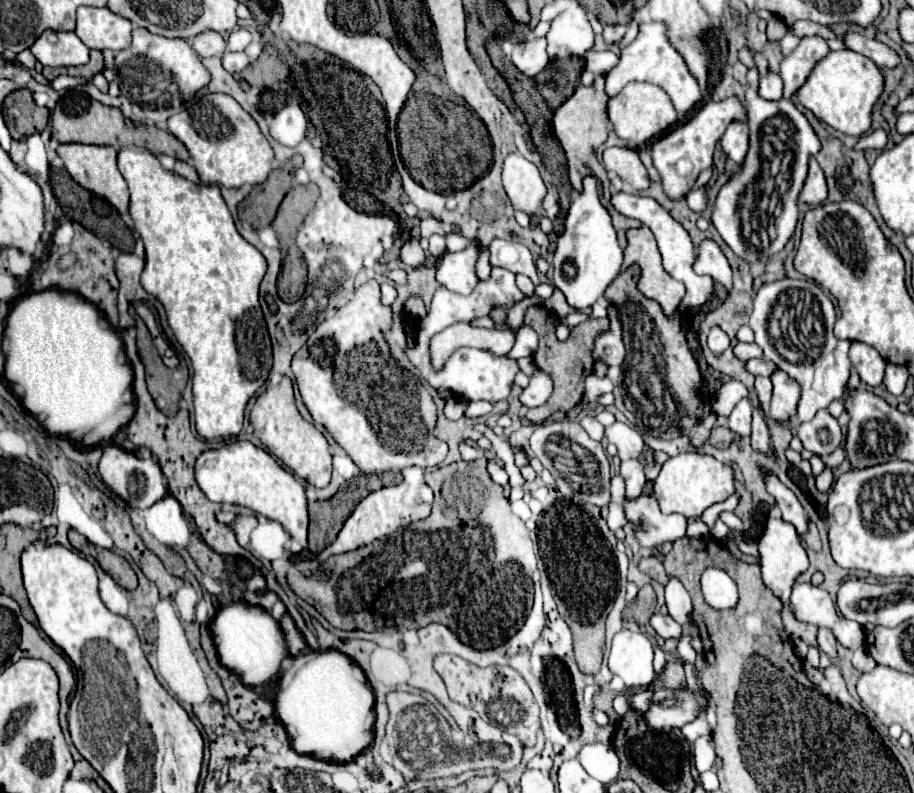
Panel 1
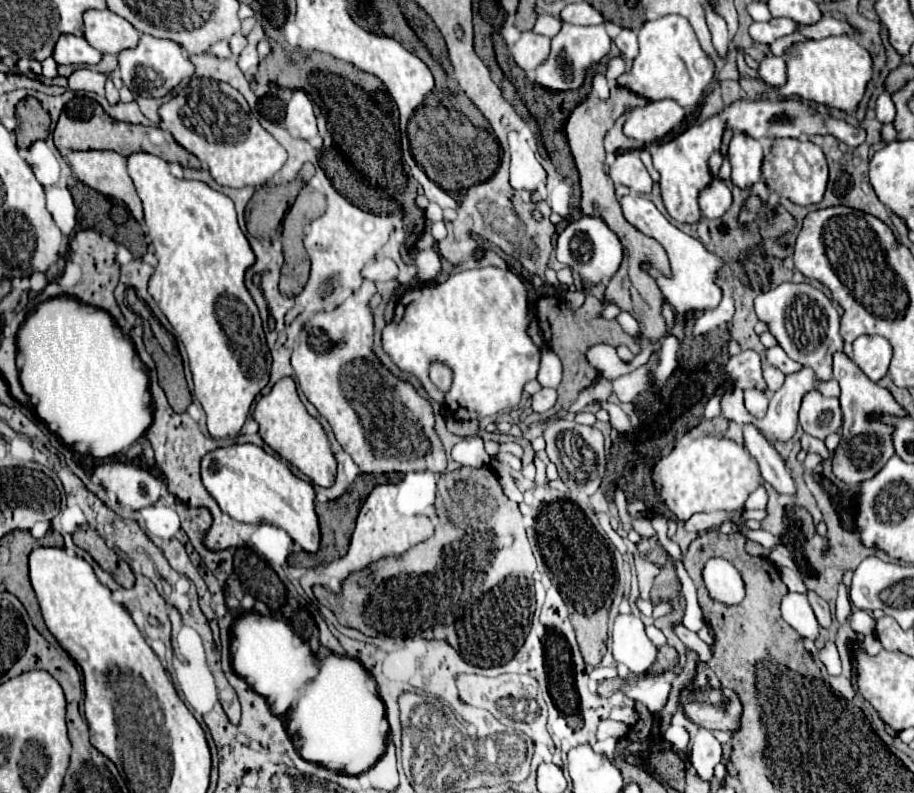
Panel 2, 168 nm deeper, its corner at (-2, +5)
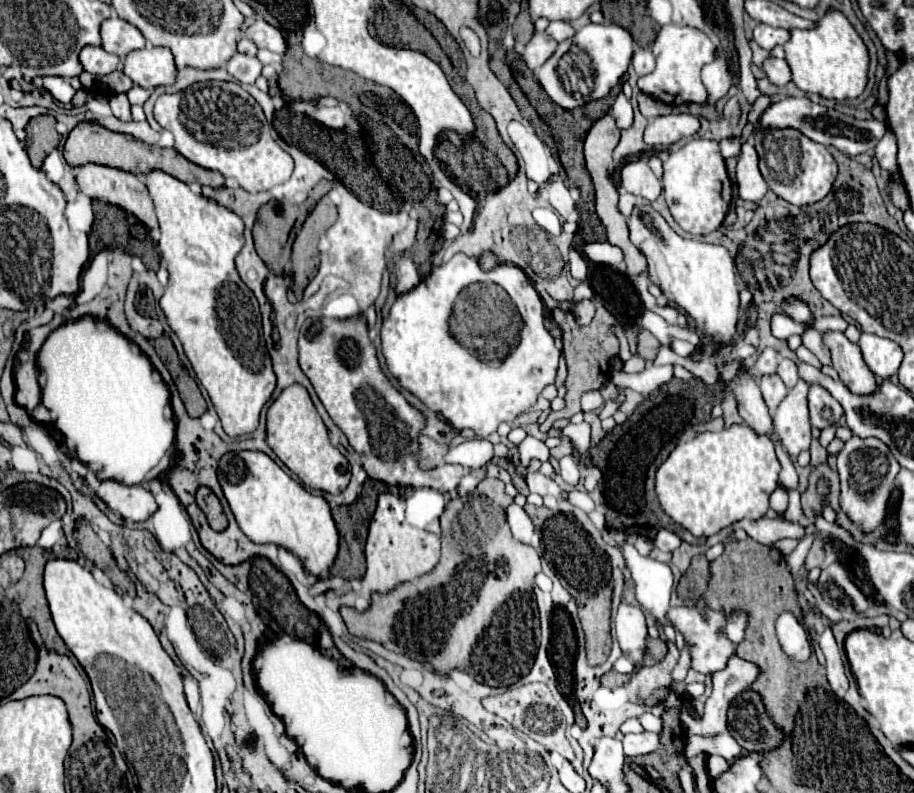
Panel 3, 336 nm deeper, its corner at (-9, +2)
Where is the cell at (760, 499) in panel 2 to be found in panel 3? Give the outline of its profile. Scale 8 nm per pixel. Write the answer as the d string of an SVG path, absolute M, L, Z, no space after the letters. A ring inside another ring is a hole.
M777 488L775 492L773 492L773 496L771 496L771 508L775 510L775 512L785 512L787 510L787 504L789 504L789 498L787 498L787 492L783 490L783 488Z

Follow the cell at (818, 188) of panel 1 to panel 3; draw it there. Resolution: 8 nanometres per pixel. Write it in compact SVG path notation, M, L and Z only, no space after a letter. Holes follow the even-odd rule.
M759 128L755 130L753 146L759 154L759 170L767 186L779 198L795 206L807 206L819 202L829 194L837 176L837 164L831 152L823 144L809 140L805 134L793 128L785 128L785 130Z

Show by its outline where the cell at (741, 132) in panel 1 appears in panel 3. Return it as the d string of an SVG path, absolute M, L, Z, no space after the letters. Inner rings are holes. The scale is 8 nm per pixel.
M745 142L741 146L739 162L737 162L737 188L739 198L747 202L759 202L767 192L767 182L763 180L759 168L757 168L757 152L755 148Z

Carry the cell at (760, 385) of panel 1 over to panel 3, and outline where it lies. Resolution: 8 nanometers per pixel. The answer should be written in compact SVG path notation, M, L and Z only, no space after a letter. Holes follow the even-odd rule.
M783 358L783 360L779 362L777 374L781 376L781 380L785 382L785 386L787 386L787 388L793 388L793 386L797 384L797 380L799 380L799 374L797 374L797 364L795 364L793 360L789 360L789 358Z

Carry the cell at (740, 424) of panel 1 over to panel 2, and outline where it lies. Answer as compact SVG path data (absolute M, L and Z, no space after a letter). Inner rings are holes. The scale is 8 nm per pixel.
M746 389L744 391L744 405L754 419L762 419L762 415L766 415L768 397L766 397L766 393L762 393L758 389Z

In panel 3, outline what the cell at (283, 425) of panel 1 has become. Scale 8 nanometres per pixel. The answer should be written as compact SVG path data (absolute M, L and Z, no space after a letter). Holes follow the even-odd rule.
M293 384L281 392L281 396L267 410L267 444L277 454L277 458L295 472L301 482L313 490L341 494L351 478L347 458L329 442L327 428L309 396L301 384Z

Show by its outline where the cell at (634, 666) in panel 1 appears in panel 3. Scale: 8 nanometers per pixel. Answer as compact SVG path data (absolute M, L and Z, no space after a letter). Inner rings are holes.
M621 602L615 616L615 634L623 654L639 664L647 644L647 626L643 610L639 606Z

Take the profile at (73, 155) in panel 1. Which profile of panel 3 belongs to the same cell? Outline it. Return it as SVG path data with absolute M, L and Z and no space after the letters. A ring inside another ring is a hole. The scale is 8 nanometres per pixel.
M85 164L75 168L75 178L77 184L81 188L81 192L85 196L89 196L91 200L103 200L107 204L113 204L129 214L133 214L137 220L141 220L143 224L147 224L147 228L157 228L157 216L155 216L155 206L149 198L147 186L141 180L141 176L131 174L131 172L123 172L117 168L109 168L109 166L99 166L99 164Z

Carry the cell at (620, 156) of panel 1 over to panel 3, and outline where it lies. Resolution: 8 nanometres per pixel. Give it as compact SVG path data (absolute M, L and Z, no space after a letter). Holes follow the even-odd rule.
M635 160L635 162L629 162L627 166L623 166L621 186L627 192L647 198L647 200L657 200L657 196L663 190L661 180L651 172L651 168L647 166L645 160Z

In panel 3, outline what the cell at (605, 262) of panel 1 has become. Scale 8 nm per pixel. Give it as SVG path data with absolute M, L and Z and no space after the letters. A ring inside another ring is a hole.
M591 242L591 244L585 244L583 252L585 252L585 256L591 262L609 264L609 266L616 270L625 269L624 254L621 252L621 248L611 246L609 242Z

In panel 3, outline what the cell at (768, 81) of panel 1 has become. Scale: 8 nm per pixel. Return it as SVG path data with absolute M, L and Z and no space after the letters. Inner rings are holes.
M769 56L761 68L767 74L769 82L773 82L775 86L785 86L787 82L791 82L791 70L785 60L777 60L777 58Z

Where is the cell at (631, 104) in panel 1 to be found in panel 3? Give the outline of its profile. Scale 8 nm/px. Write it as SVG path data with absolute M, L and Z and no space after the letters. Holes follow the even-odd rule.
M669 114L649 122L645 130L645 142L651 146L671 146L683 138L691 138L699 132L701 122L691 114Z

